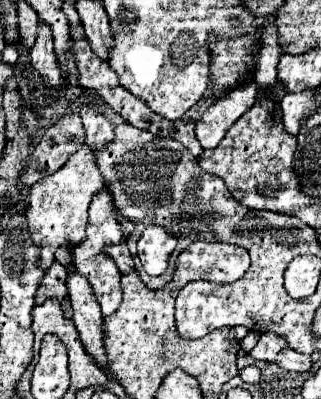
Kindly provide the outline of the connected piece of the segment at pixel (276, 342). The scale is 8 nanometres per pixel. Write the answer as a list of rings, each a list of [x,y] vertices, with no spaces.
[[[262,334],[258,344],[250,350],[250,356],[254,360],[264,360],[264,362],[274,362],[276,354],[282,350],[282,346],[286,346],[286,340],[282,340],[282,336],[278,334]]]

